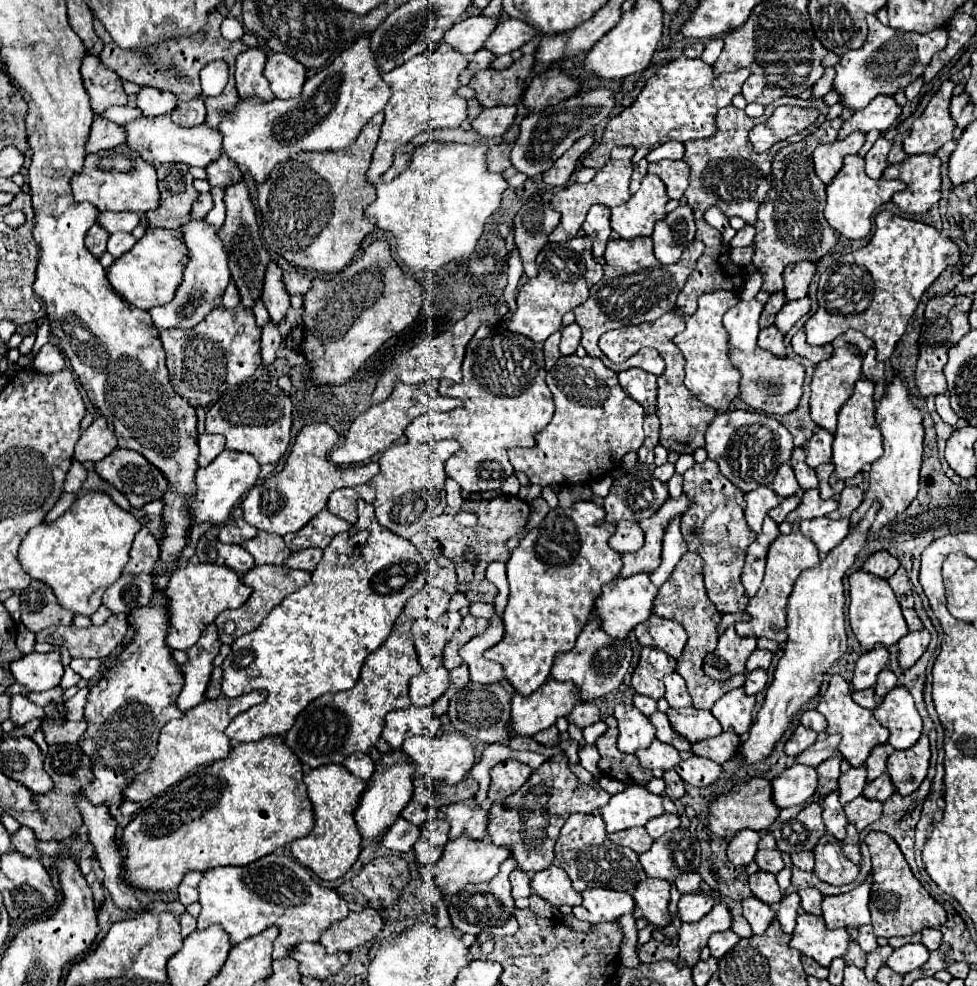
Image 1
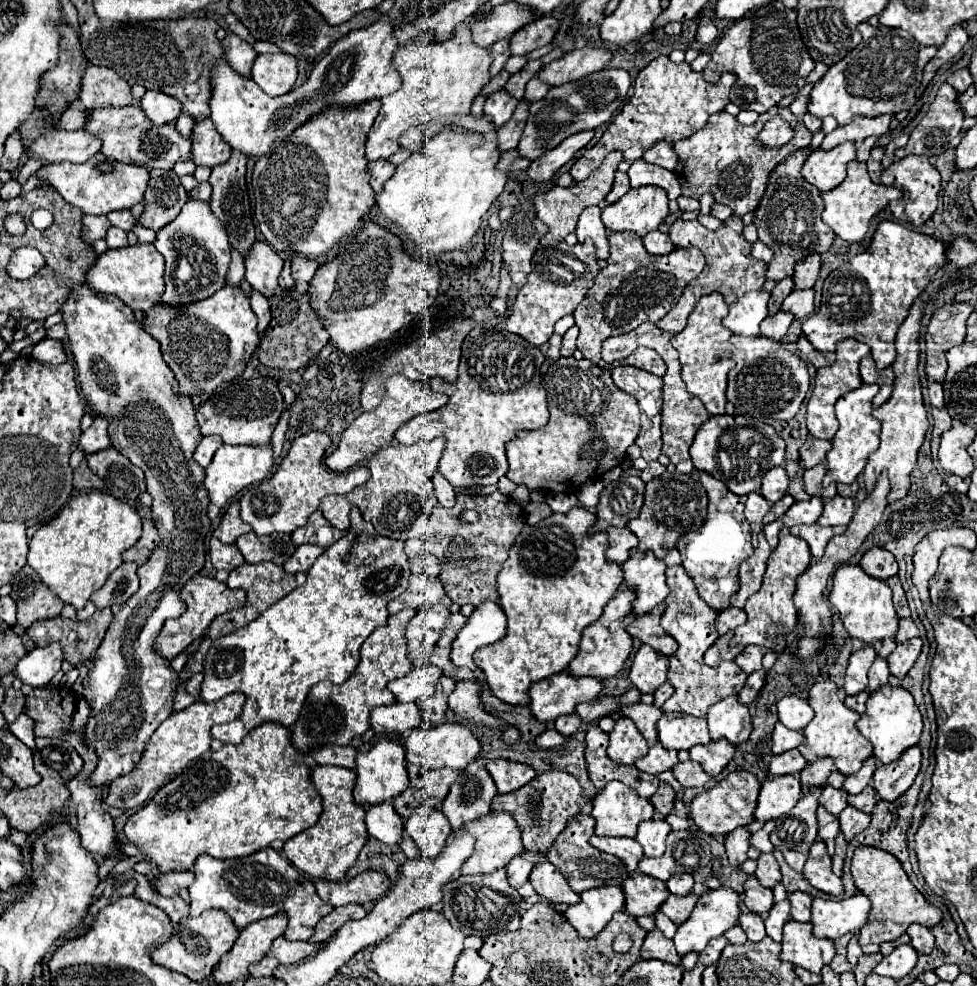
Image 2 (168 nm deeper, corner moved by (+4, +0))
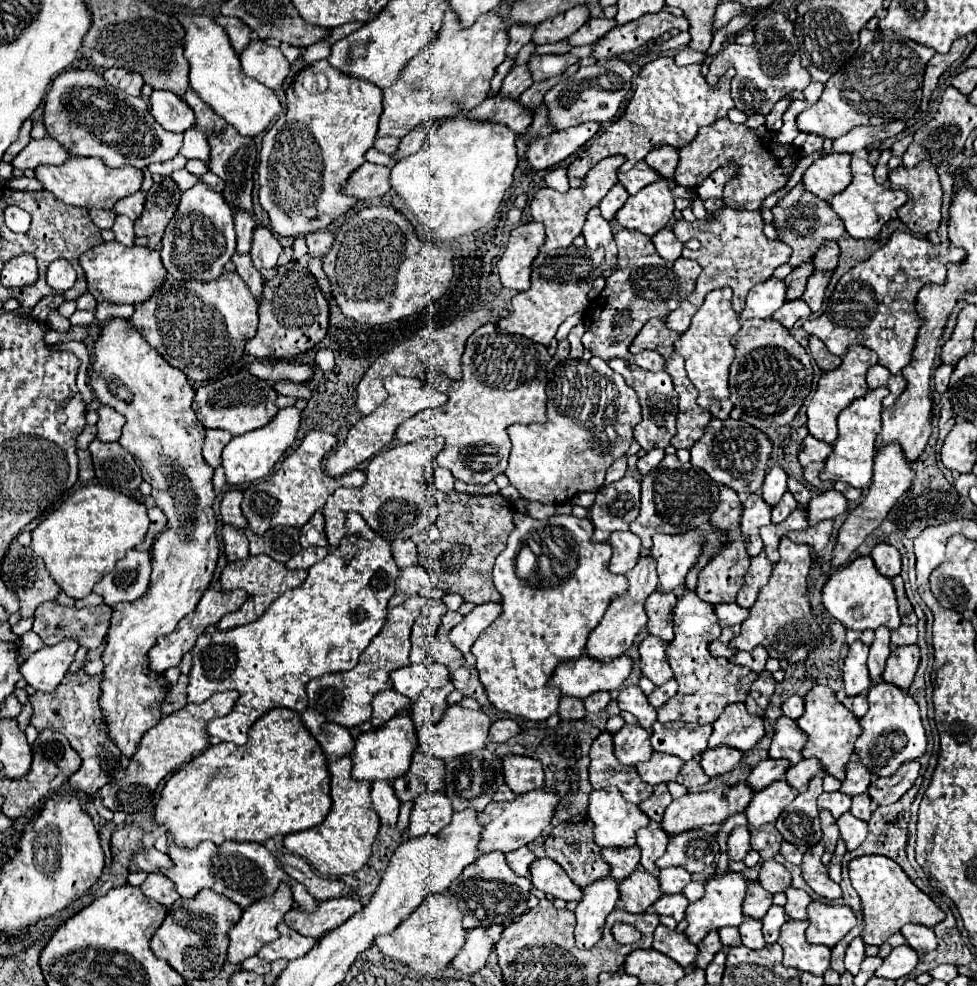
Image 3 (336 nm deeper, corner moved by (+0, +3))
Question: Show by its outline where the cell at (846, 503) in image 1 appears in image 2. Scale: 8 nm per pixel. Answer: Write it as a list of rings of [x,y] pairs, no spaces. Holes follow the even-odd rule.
[[[832,497],[824,501],[824,511],[818,519],[820,525],[848,525],[854,515],[854,501],[850,497]]]

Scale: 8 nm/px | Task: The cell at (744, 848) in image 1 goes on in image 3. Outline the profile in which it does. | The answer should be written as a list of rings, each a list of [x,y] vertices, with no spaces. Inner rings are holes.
[[[736,826],[728,838],[728,856],[730,860],[744,860],[750,852],[750,830],[744,826]]]

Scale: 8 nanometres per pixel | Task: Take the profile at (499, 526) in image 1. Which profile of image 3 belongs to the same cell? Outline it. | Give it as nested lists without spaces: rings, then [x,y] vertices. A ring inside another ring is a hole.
[[[434,490],[438,504],[436,526],[440,538],[436,542],[422,542],[418,546],[420,564],[438,576],[438,588],[444,592],[456,592],[466,602],[484,604],[500,602],[498,590],[490,580],[496,556],[504,550],[510,532],[514,530],[514,508],[500,494],[474,496],[462,492],[450,492],[450,508],[446,508],[446,494]]]

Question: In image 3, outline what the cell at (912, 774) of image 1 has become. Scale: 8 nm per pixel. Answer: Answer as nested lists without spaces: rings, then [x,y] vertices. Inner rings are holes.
[[[920,760],[904,762],[892,776],[874,778],[868,788],[868,794],[878,804],[892,804],[900,800],[908,788],[912,788],[914,780],[918,778],[918,772],[920,772]]]

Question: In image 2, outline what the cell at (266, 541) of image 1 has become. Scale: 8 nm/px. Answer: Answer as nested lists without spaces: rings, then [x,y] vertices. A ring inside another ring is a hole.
[[[246,533],[236,541],[240,553],[244,555],[246,563],[260,563],[272,561],[276,565],[284,565],[286,559],[296,551],[288,533],[274,533],[258,537],[256,533]]]

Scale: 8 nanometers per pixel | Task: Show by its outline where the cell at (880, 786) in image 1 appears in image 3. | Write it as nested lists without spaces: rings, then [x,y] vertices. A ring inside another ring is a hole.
[[[868,792],[858,794],[858,796],[852,798],[852,808],[850,808],[850,812],[852,812],[856,818],[860,818],[860,820],[870,820],[870,816],[872,816],[870,804],[872,804],[872,798],[870,798]]]

